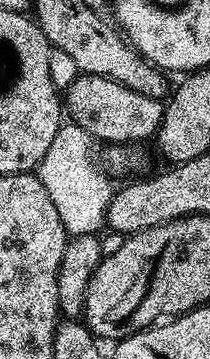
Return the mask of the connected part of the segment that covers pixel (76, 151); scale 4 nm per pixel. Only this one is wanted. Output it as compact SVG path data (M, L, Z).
M64 123L60 131L56 131L52 147L48 147L44 159L40 159L36 170L40 183L44 183L44 191L48 191L52 204L56 206L60 223L64 223L70 237L97 234L98 228L106 225L108 203L114 197L115 182L109 181L111 178L100 161L98 166L98 161L94 158L94 148L96 142L88 131L84 131L84 127Z

